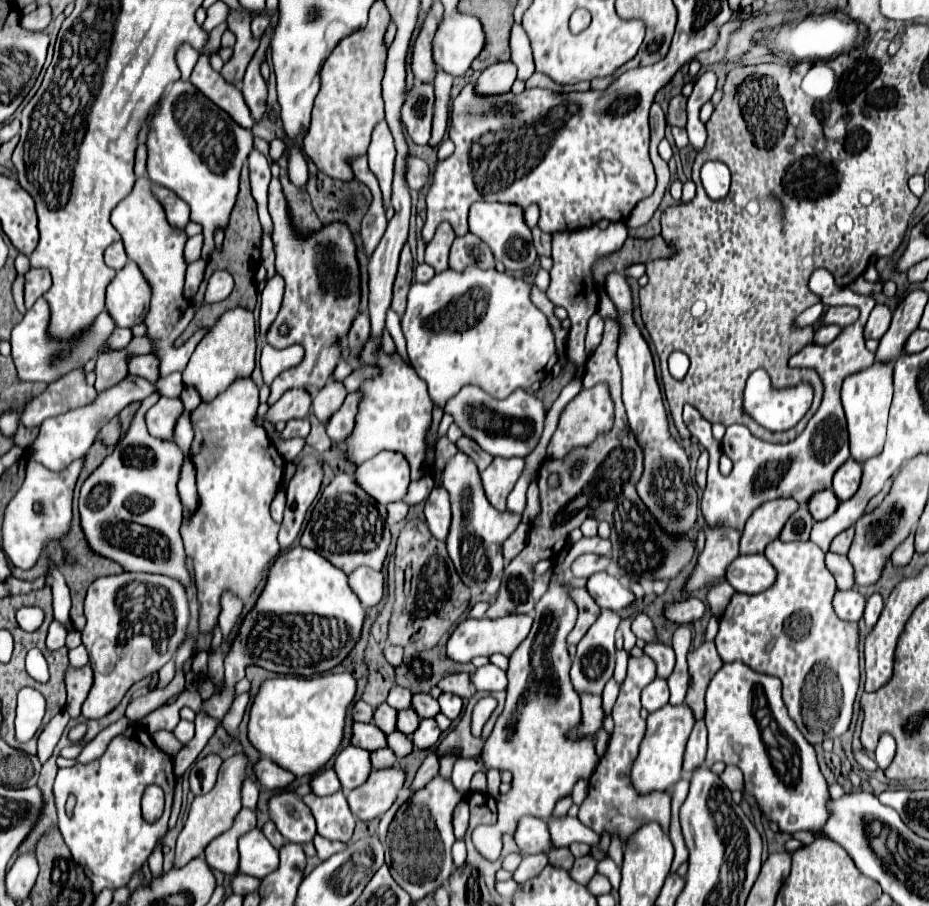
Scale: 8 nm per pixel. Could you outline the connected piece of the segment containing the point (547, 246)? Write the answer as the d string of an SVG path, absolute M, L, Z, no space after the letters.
M534 226L532 232L534 232L534 246L536 246L538 254L540 256L551 256L552 236L542 232L538 226Z

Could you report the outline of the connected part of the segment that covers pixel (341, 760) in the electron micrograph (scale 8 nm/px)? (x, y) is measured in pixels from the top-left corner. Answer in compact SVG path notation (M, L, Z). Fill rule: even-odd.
M348 746L342 748L340 754L336 756L334 762L334 770L342 782L344 792L364 784L372 772L372 764L370 764L370 752L356 748L356 746Z

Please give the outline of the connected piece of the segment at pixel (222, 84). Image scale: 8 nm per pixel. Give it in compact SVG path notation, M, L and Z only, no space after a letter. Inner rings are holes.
M200 56L198 58L198 62L196 62L194 70L192 70L190 82L204 96L208 96L216 106L220 106L232 118L236 118L236 122L240 122L240 126L252 128L254 118L252 118L250 110L248 110L248 106L244 102L242 92L234 84L228 84L218 72L212 70L208 56Z

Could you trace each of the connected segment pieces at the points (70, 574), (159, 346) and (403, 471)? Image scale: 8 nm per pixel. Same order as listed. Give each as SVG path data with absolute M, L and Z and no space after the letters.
M76 514L74 516L74 524L72 524L72 534L62 542L58 544L58 552L54 554L54 558L46 558L42 568L30 568L30 570L20 570L20 568L14 568L18 570L18 578L20 580L34 580L38 576L48 576L48 562L54 562L56 566L60 566L64 572L66 572L66 580L68 580L68 586L70 586L70 594L72 594L72 610L70 610L70 616L72 616L72 626L76 630L84 630L86 626L86 618L84 618L84 612L82 612L82 604L84 604L84 594L88 590L88 586L100 578L100 576L108 576L108 574L122 574L126 572L118 562L110 560L110 558L104 558L100 554L96 554L90 546L88 546L88 540L84 536L84 530L80 528L80 516Z
M138 178L134 184L134 190L112 210L112 226L120 232L126 254L130 260L134 260L140 270L144 272L144 278L148 278L152 286L152 302L150 312L144 320L148 326L148 336L156 342L154 352L160 356L160 374L168 376L172 372L182 372L190 360L190 354L194 350L174 348L174 340L184 332L188 322L192 320L192 304L182 296L182 284L184 284L184 244L186 234L182 230L176 230L168 224L162 204L156 200L152 192L152 182L148 178Z
M384 450L358 466L356 482L380 504L398 502L408 494L410 464L404 454Z

